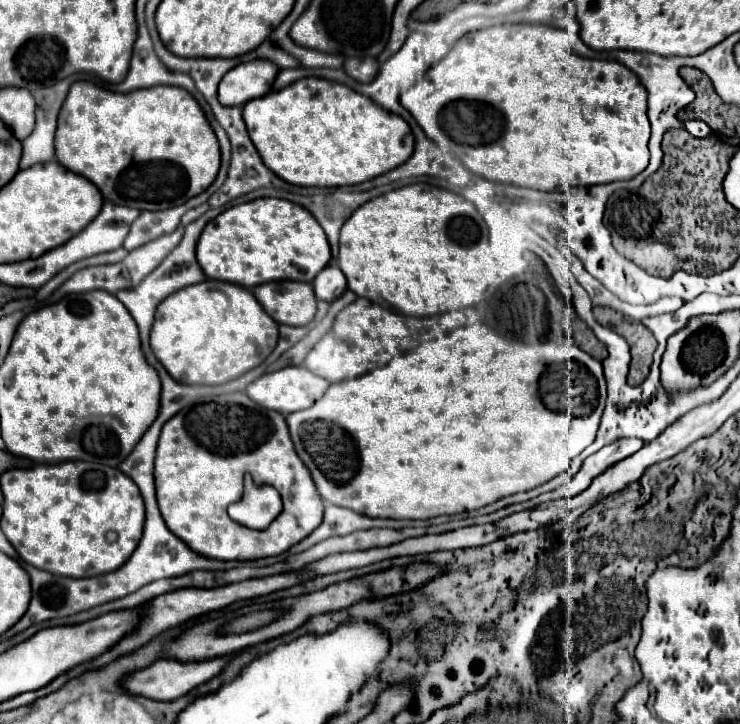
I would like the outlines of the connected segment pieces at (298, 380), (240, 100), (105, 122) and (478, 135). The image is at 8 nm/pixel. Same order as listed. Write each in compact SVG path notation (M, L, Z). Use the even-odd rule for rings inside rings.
M290 365L290 367L278 369L274 373L264 373L260 379L252 381L246 387L246 393L250 399L254 399L264 409L274 409L274 411L286 415L286 413L294 413L294 411L312 407L318 399L322 399L328 385L330 383L326 379L322 379L320 375L314 375L310 369L306 369L302 365Z
M256 59L230 69L218 87L218 99L226 107L242 107L246 101L266 95L272 89L278 67L268 59Z
M76 81L58 117L56 159L90 179L104 199L140 211L160 211L212 185L220 169L220 145L198 101L182 87L114 93L92 81Z
M506 23L466 33L442 61L428 69L422 81L400 95L400 103L430 139L442 147L442 135L446 135L448 147L452 147L452 153L466 169L490 181L552 191L564 185L588 187L626 181L642 173L648 165L650 123L646 115L646 87L642 87L638 75L622 67L622 63L586 59L562 47L544 45L544 41L538 41L540 31L532 29L542 27ZM516 37L532 37L534 41L516 41Z

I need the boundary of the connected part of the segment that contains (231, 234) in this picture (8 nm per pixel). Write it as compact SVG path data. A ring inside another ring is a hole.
M262 197L242 205L234 205L222 211L216 219L212 219L200 235L196 257L208 279L220 279L250 289L268 281L282 281L282 279L310 283L318 275L318 271L322 271L330 263L332 253L324 229L316 223L314 215L308 209L286 199Z

